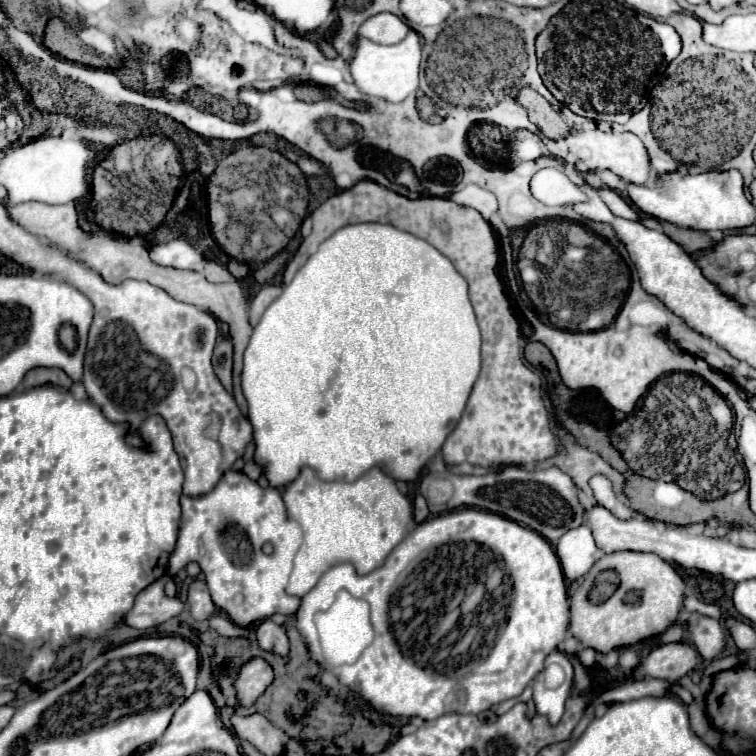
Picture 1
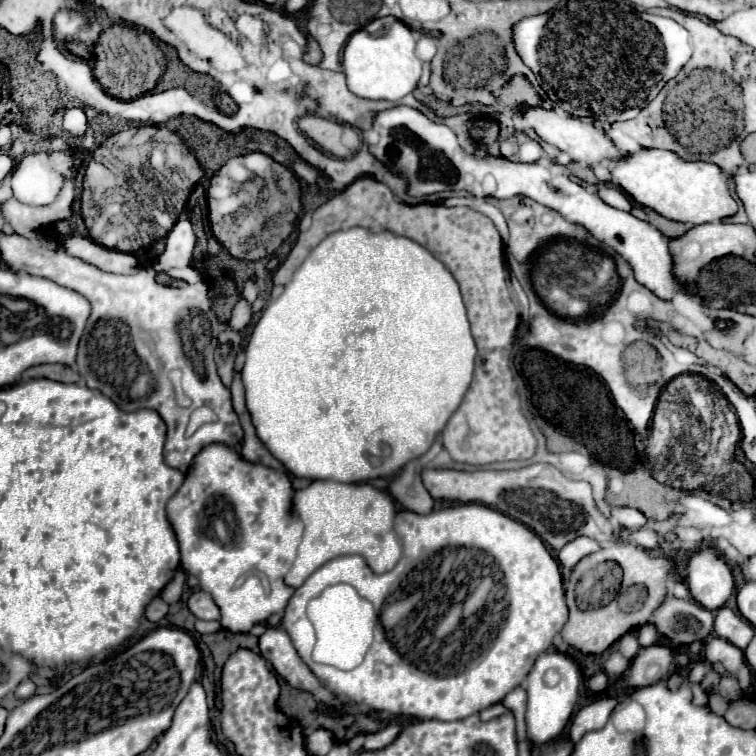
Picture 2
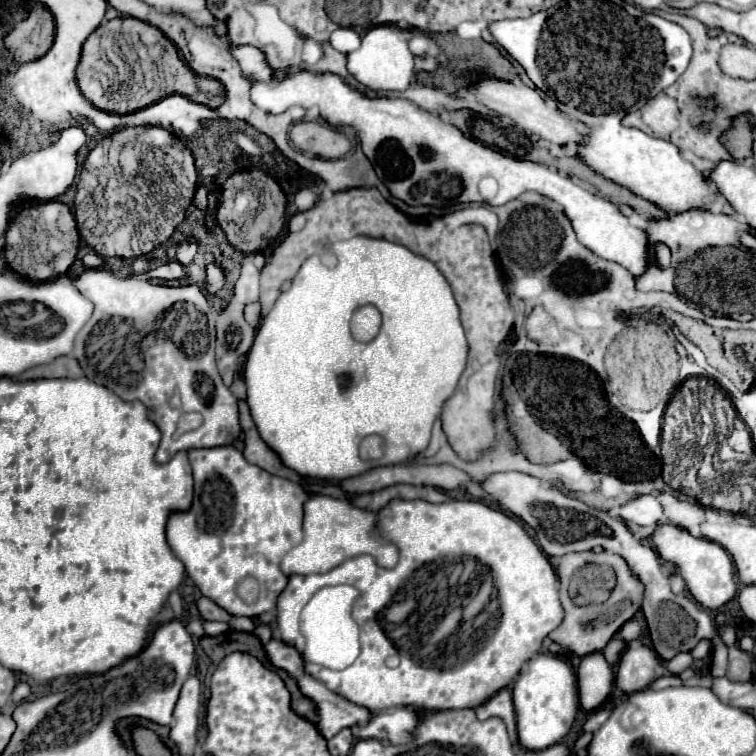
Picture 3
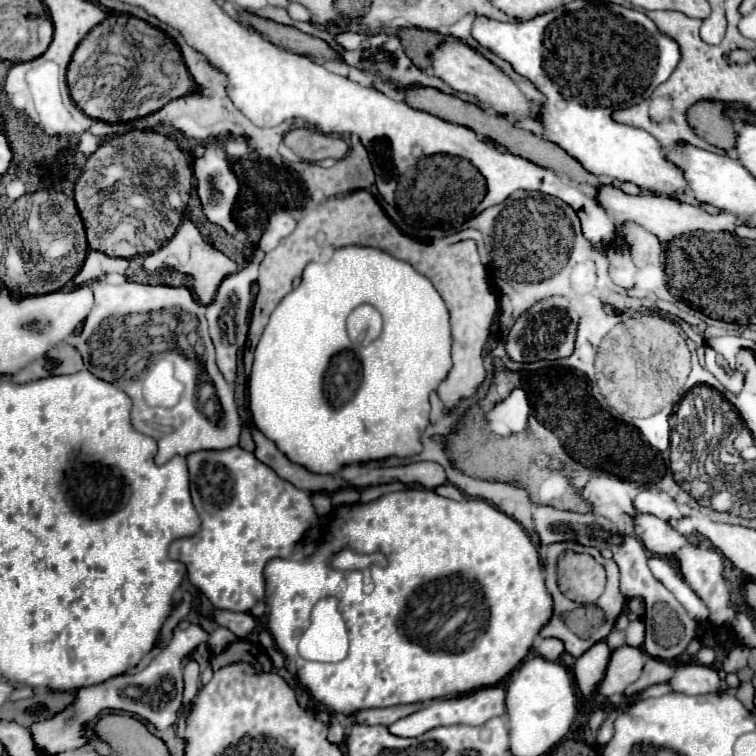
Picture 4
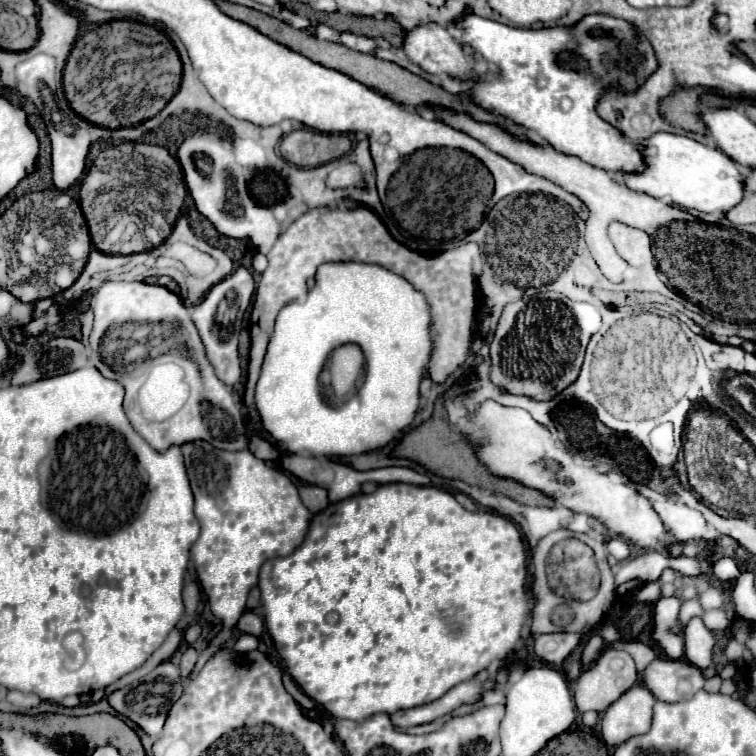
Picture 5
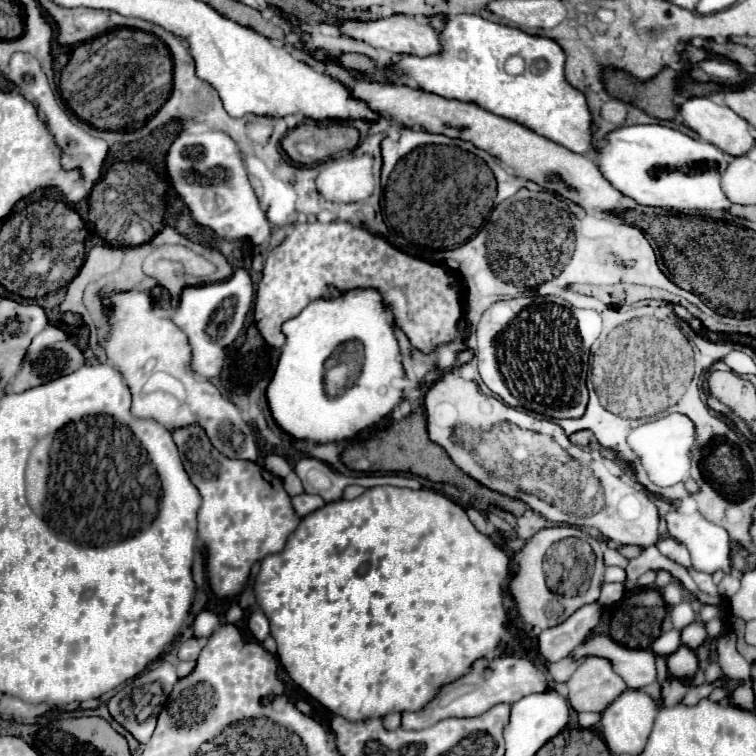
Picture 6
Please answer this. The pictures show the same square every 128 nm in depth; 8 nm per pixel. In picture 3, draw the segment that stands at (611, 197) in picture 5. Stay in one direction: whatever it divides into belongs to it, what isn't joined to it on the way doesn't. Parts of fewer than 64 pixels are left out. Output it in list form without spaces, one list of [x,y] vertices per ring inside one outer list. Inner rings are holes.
[[[694,208],[680,214],[668,214],[666,218],[650,218],[646,220],[646,232],[650,242],[664,242],[672,250],[672,268],[668,268],[668,292],[674,290],[674,266],[682,260],[694,258],[698,250],[706,246],[740,246],[738,234],[746,226],[734,222],[732,216],[726,214],[712,214],[706,208]]]

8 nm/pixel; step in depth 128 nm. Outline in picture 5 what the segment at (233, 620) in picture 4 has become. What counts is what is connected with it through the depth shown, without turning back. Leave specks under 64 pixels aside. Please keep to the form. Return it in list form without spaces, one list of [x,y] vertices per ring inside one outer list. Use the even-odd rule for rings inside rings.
[[[244,612],[242,618],[238,620],[238,630],[246,632],[246,634],[252,634],[260,640],[262,634],[264,634],[264,620],[254,612]]]

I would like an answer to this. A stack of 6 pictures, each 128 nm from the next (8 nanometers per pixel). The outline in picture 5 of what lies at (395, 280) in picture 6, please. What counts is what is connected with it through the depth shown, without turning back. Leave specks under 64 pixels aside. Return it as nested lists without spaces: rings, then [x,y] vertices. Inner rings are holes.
[[[360,206],[360,208],[314,208],[300,216],[284,234],[278,236],[268,256],[268,268],[261,274],[256,288],[256,300],[252,308],[252,348],[250,348],[250,364],[248,364],[248,384],[244,404],[248,408],[254,406],[254,388],[260,376],[260,366],[264,360],[264,352],[268,348],[268,340],[272,336],[274,320],[278,312],[290,304],[292,300],[304,300],[308,296],[308,280],[316,276],[316,268],[326,262],[348,262],[360,260],[364,264],[380,264],[398,276],[404,276],[418,292],[424,292],[428,306],[432,308],[432,356],[428,364],[428,376],[432,382],[442,384],[448,374],[452,374],[458,366],[464,364],[474,332],[474,318],[478,308],[478,292],[476,280],[472,276],[472,262],[464,258],[460,250],[448,250],[434,258],[426,258],[416,254],[396,242],[378,216]]]

